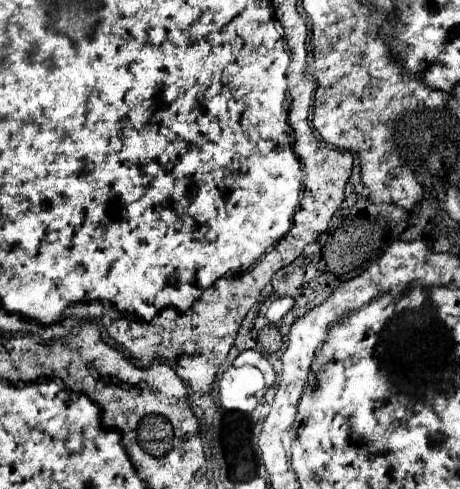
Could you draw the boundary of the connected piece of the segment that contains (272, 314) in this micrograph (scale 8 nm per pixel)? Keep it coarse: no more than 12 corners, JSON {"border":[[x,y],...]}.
{"border":[[279,297],[267,309],[265,319],[277,323],[291,307],[289,297]]}

